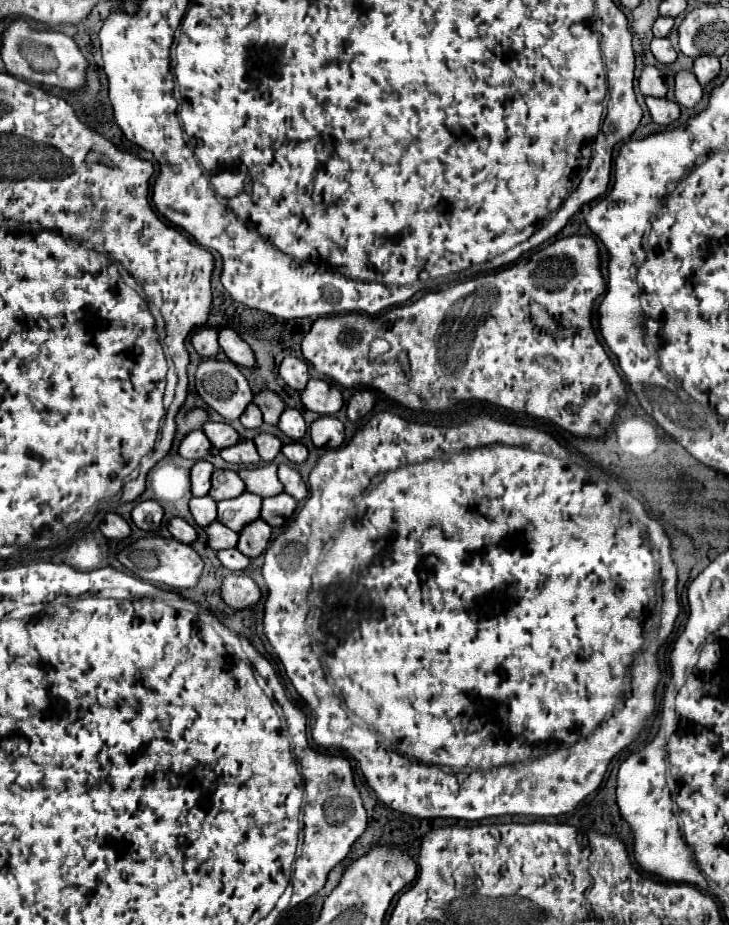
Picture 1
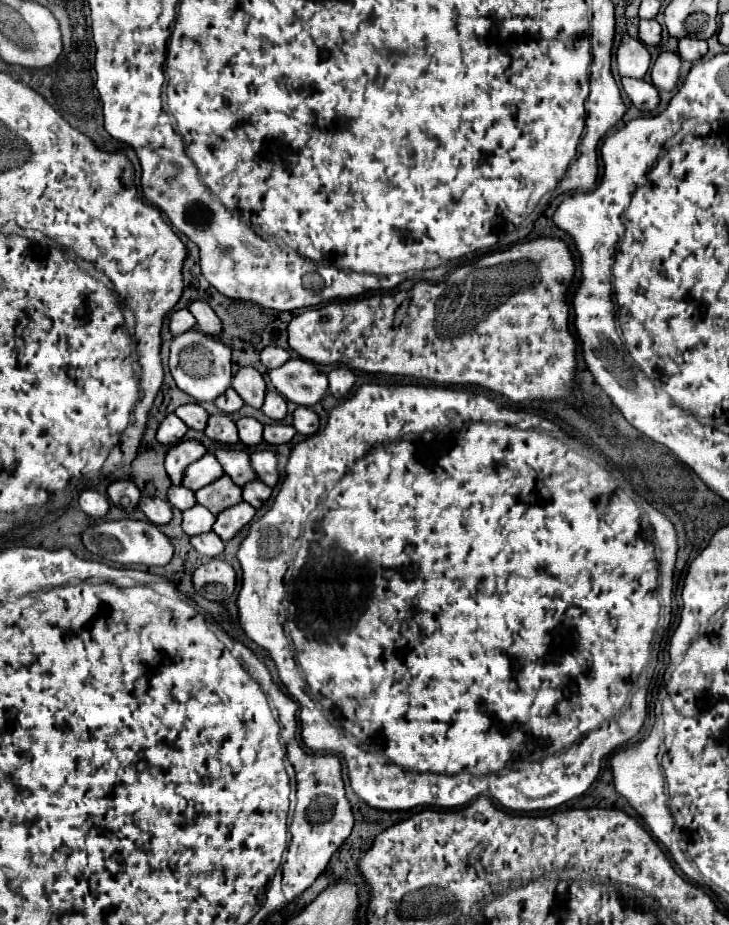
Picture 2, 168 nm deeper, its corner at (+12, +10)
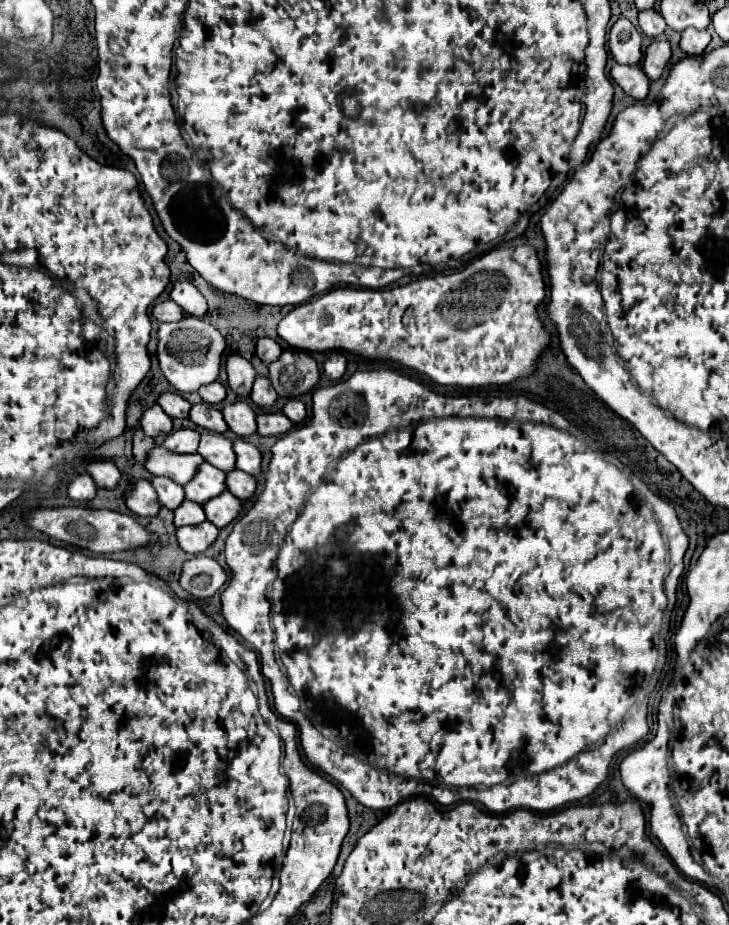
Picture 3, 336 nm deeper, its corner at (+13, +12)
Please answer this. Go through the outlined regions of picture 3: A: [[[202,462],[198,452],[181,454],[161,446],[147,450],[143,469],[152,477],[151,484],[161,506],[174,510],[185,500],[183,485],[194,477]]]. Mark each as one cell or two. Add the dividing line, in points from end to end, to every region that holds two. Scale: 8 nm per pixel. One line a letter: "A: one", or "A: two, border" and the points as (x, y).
A: two, border (152, 477), (154, 475), (162, 475), (182, 486)

